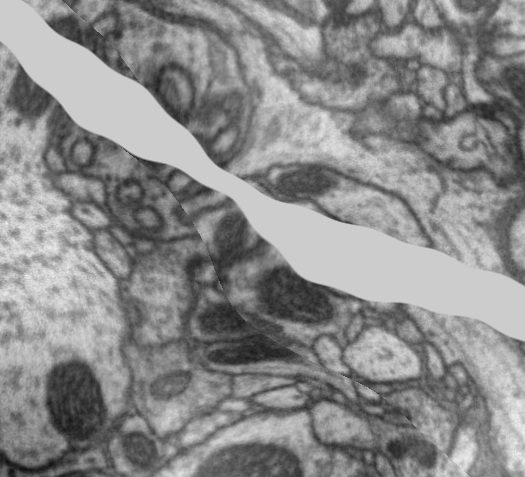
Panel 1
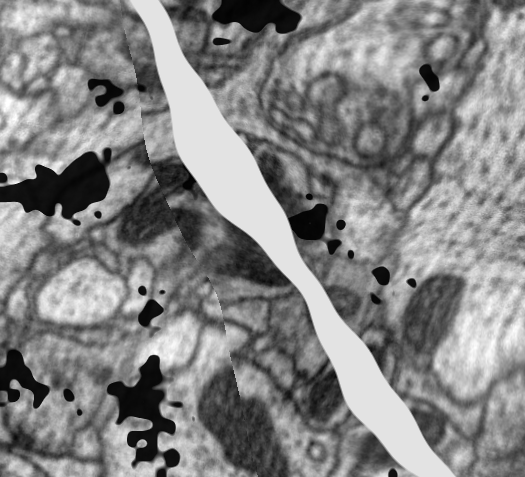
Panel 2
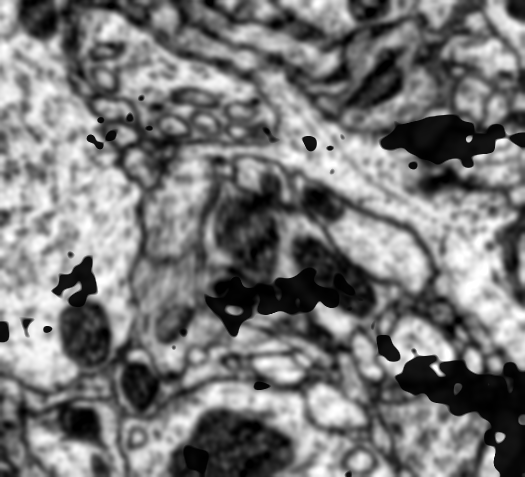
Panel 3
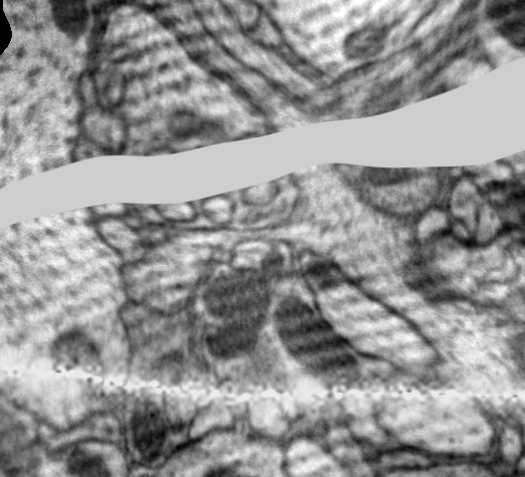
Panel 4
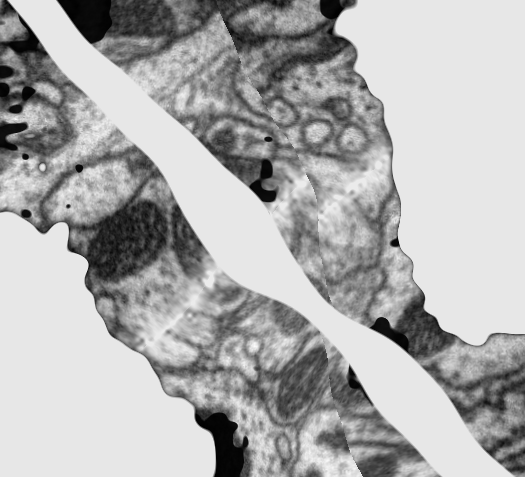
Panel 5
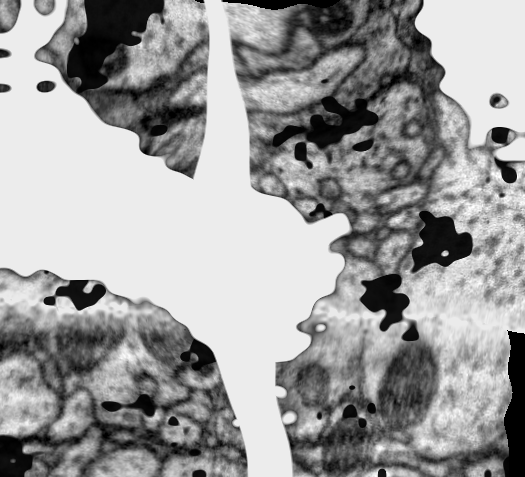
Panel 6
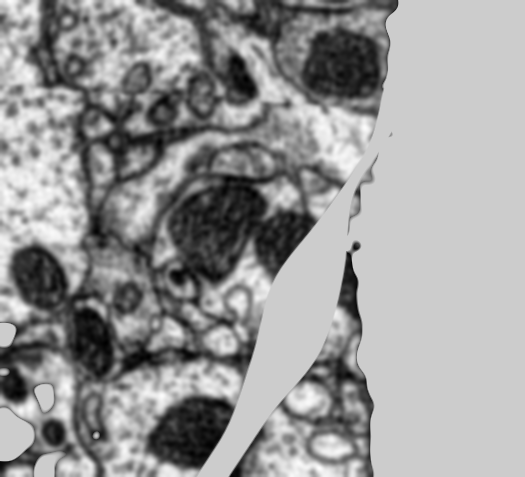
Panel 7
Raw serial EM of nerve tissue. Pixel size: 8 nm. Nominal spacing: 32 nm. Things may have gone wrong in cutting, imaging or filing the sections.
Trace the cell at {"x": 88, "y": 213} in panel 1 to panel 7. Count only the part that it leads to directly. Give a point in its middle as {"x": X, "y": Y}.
{"x": 96, "y": 126}

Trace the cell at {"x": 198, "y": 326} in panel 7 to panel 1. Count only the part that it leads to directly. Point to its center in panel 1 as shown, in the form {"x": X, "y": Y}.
{"x": 248, "y": 384}

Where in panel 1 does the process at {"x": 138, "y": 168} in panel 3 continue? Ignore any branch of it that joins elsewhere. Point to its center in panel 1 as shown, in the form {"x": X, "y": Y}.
{"x": 111, "y": 251}

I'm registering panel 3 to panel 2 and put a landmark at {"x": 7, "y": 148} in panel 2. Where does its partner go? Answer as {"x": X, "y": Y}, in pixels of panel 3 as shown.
{"x": 477, "y": 182}

